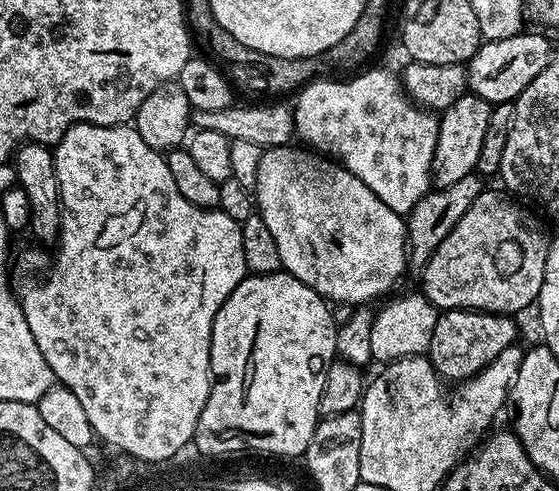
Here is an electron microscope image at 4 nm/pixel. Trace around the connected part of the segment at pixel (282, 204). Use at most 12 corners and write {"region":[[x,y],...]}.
{"region":[[269,147],[253,188],[282,270],[367,305],[409,267],[361,177]]}

